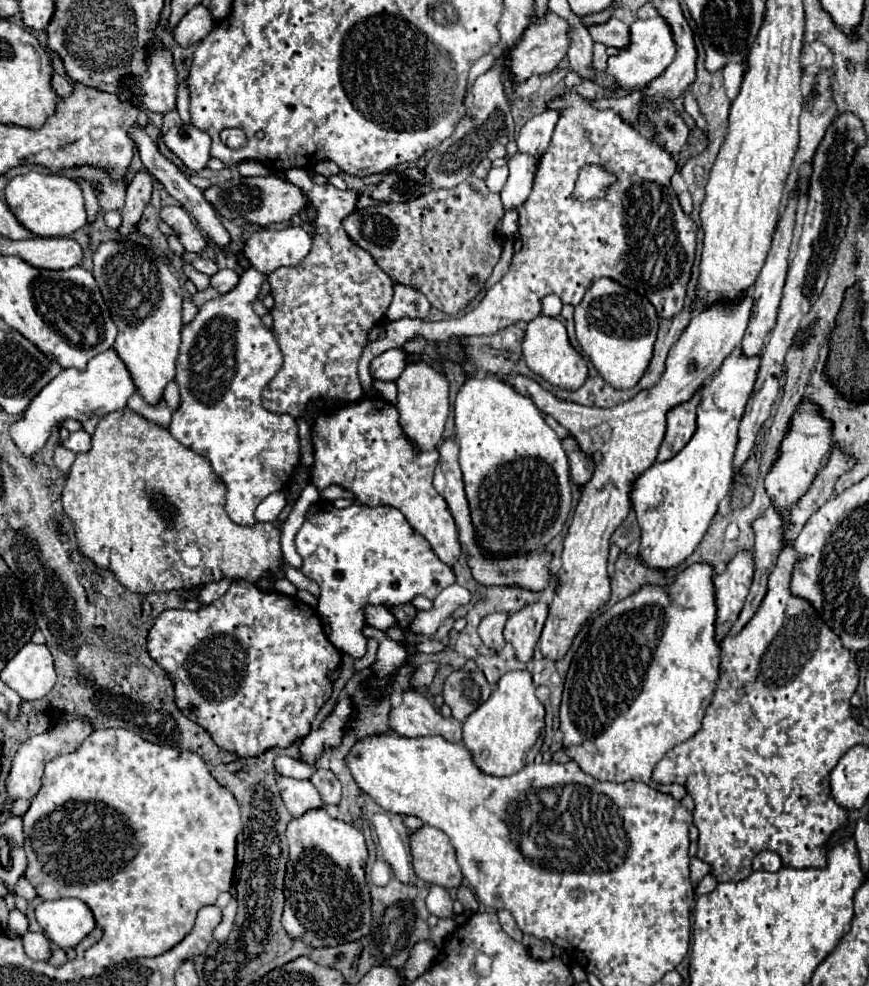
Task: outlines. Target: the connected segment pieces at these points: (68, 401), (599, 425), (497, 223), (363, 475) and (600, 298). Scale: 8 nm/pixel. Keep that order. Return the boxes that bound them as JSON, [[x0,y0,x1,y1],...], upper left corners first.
[[10,349,136,455],[504,291,754,659],[342,175,502,315],[312,397,460,563],[574,279,658,389]]

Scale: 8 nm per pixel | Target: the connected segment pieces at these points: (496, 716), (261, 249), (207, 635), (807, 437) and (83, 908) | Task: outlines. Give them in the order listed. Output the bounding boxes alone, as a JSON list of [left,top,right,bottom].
[[462,671,544,775],[244,227,312,275],[148,579,340,759],[764,399,832,525],[36,899,96,949]]

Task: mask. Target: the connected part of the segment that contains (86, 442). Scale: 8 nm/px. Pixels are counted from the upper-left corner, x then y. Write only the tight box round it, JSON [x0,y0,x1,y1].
[62,431,90,453]

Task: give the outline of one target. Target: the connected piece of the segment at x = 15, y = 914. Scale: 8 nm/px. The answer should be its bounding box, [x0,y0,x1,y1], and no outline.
[8,909,28,935]

